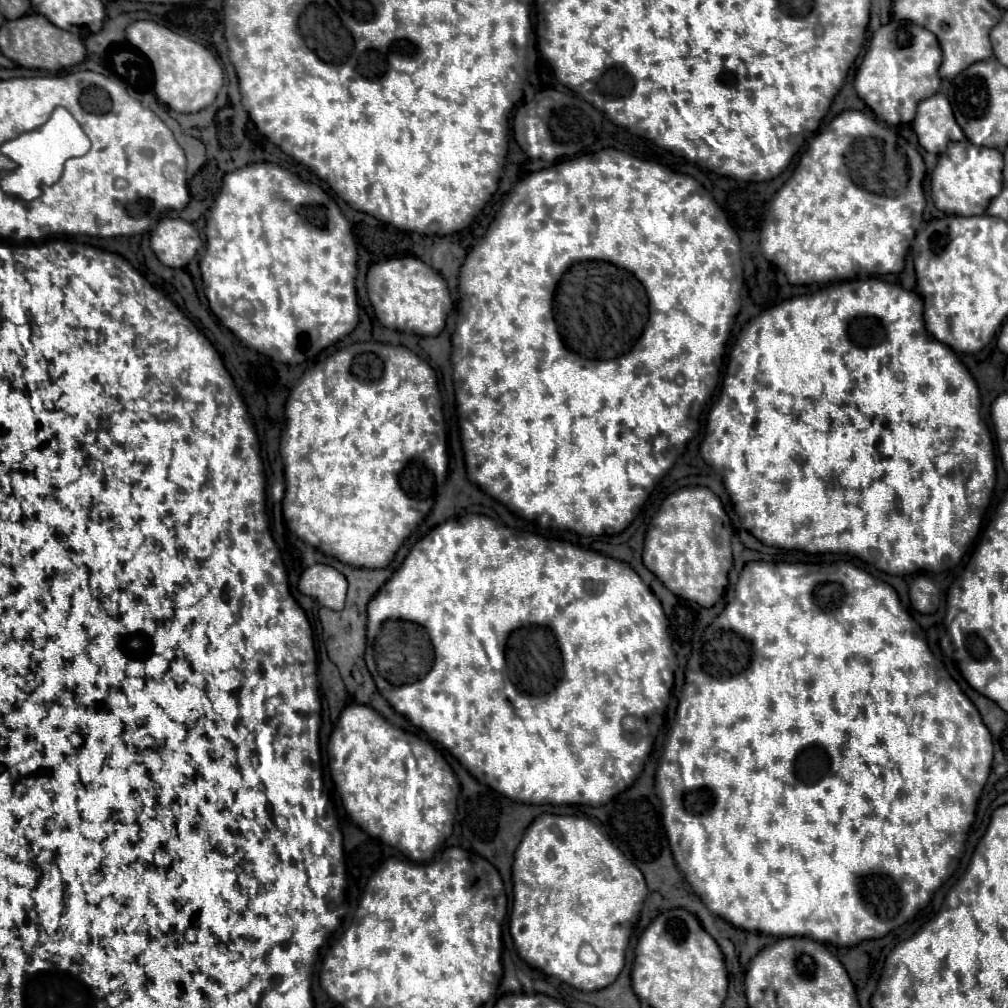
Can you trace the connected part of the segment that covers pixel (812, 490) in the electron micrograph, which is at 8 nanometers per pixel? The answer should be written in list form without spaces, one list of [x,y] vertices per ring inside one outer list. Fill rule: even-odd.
[[[881,279],[835,283],[811,295],[787,299],[751,319],[743,327],[729,355],[721,395],[709,411],[701,455],[713,471],[733,471],[733,483],[725,483],[725,489],[731,495],[735,513],[739,515],[743,527],[761,543],[807,553],[851,553],[891,575],[913,575],[917,571],[939,573],[955,567],[977,537],[983,509],[989,505],[995,487],[993,439],[979,415],[979,391],[971,373],[949,347],[927,335],[923,323],[923,299],[901,285],[885,283]],[[945,451],[953,451],[955,463],[967,459],[967,467],[959,465],[957,471],[943,471],[941,477],[931,477],[935,463]]]

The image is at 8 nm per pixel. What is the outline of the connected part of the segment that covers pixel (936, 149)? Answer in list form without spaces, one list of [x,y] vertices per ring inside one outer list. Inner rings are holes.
[[[937,93],[919,103],[917,117],[913,121],[913,131],[917,133],[919,145],[935,155],[945,151],[949,143],[965,139],[943,93]]]

